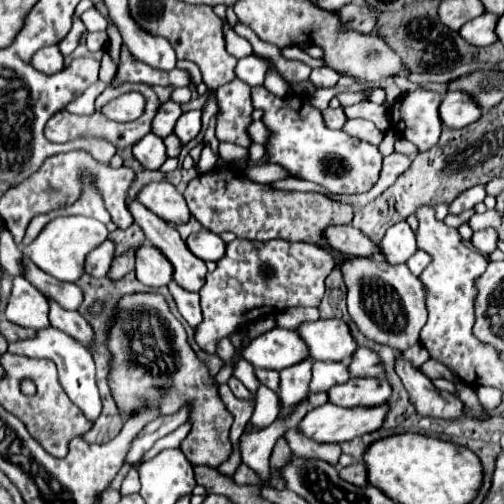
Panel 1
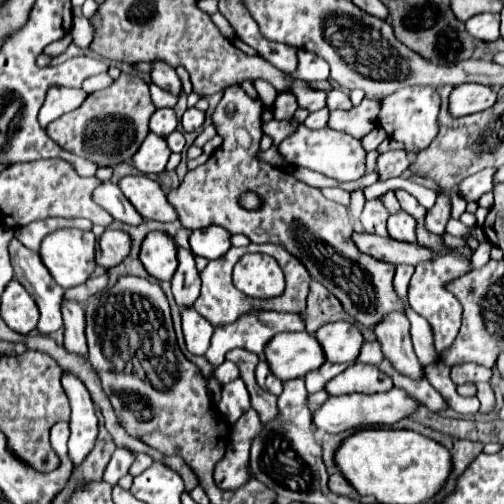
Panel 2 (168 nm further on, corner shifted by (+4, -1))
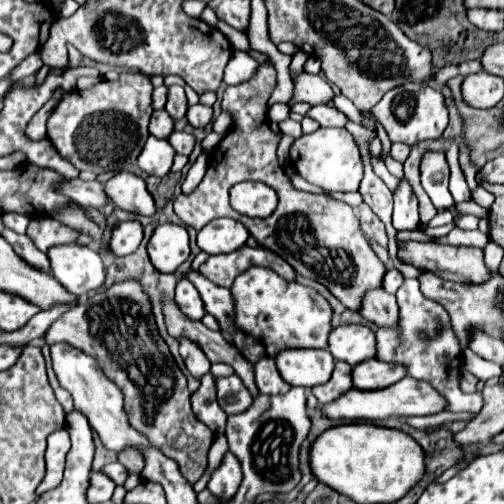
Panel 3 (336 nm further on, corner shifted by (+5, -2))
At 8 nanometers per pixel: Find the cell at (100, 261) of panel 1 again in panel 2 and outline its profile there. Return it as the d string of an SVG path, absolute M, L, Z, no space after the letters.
M105 229L105 233L99 239L99 251L97 251L97 265L111 269L119 265L131 251L131 237L125 231L111 231Z

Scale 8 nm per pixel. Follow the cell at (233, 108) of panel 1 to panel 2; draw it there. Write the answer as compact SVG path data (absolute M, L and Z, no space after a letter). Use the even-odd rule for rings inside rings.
M239 85L224 90L223 99L213 115L213 125L223 137L221 147L205 165L187 173L177 191L173 189L167 195L167 201L175 207L183 227L195 231L209 225L223 225L229 233L243 233L253 243L275 243L285 247L291 255L301 259L309 275L325 285L341 301L343 309L365 327L375 327L389 311L405 311L393 291L395 265L357 249L351 239L353 225L349 209L325 199L319 189L297 181L291 173L257 159L259 141L263 137L261 113L263 101L249 97ZM239 129L249 131L249 147L237 143ZM249 189L257 191L263 199L263 207L257 211L247 211L237 203L239 195Z

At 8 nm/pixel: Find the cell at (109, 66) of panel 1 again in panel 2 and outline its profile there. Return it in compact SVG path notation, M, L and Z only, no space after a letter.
M101 73L101 75L95 75L95 77L89 77L85 79L85 83L81 85L81 89L85 93L93 93L93 91L99 91L99 89L105 89L113 83L113 79L107 75L107 73Z

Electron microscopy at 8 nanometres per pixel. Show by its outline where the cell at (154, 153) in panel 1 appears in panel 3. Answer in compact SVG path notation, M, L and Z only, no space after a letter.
M148 136L144 148L138 156L138 168L150 176L166 176L170 172L174 154L176 152L168 140Z

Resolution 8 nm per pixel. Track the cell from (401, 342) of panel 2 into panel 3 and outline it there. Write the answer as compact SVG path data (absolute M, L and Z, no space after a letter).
M372 290L364 296L360 314L376 324L378 328L400 328L398 318L400 318L400 308L396 304L396 296L388 294L386 290Z

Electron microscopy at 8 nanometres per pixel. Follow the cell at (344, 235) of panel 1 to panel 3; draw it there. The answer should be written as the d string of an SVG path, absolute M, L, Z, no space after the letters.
M404 240L404 242L398 242L398 260L416 268L430 270L436 276L452 282L484 282L490 276L490 270L484 266L484 260L482 260L482 250L474 246L450 246L450 244L438 244L438 242Z

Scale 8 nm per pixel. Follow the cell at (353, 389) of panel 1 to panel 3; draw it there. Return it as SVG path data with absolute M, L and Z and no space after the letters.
M376 358L364 360L354 366L352 380L354 388L358 390L380 390L386 386L392 386L400 378L406 376L406 368L400 364L386 364Z

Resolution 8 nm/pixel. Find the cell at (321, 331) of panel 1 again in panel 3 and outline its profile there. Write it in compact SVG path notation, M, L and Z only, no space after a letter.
M358 324L338 326L330 332L328 350L334 356L334 360L344 360L344 362L356 366L362 360L374 358L374 354L376 354L374 332L370 328L358 326Z

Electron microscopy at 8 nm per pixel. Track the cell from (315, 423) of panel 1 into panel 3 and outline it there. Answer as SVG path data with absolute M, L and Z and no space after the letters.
M406 376L406 378L398 380L396 384L384 388L384 390L364 392L364 390L352 388L344 396L322 406L322 414L330 420L384 420L390 416L398 416L398 418L428 416L428 414L442 412L444 406L446 406L446 400L430 384Z

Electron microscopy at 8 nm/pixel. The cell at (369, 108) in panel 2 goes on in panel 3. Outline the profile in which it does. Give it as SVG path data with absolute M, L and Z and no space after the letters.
M312 106L310 112L308 112L310 118L318 120L320 126L338 126L338 128L344 128L348 118L334 106Z

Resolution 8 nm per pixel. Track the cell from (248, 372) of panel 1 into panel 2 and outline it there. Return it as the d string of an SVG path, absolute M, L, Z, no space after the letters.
M225 361L225 363L221 363L221 367L217 367L215 375L217 375L217 379L219 379L221 385L223 385L223 383L229 383L229 381L237 379L237 377L239 377L239 371L237 371L237 365L235 365L235 363Z

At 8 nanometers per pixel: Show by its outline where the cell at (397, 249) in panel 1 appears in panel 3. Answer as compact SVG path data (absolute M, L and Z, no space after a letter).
M402 180L402 184L396 190L394 196L394 214L392 214L392 226L396 232L400 230L418 230L418 200L410 190L410 184Z

